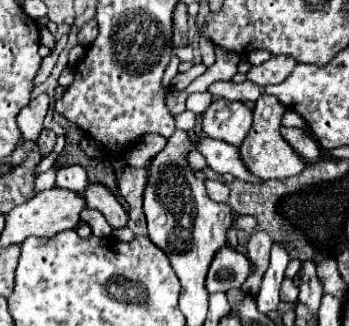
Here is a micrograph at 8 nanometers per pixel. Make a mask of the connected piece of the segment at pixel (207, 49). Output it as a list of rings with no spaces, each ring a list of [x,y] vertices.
[[[202,37],[199,43],[199,50],[202,57],[202,63],[205,66],[210,67],[215,63],[216,55],[212,42]]]

